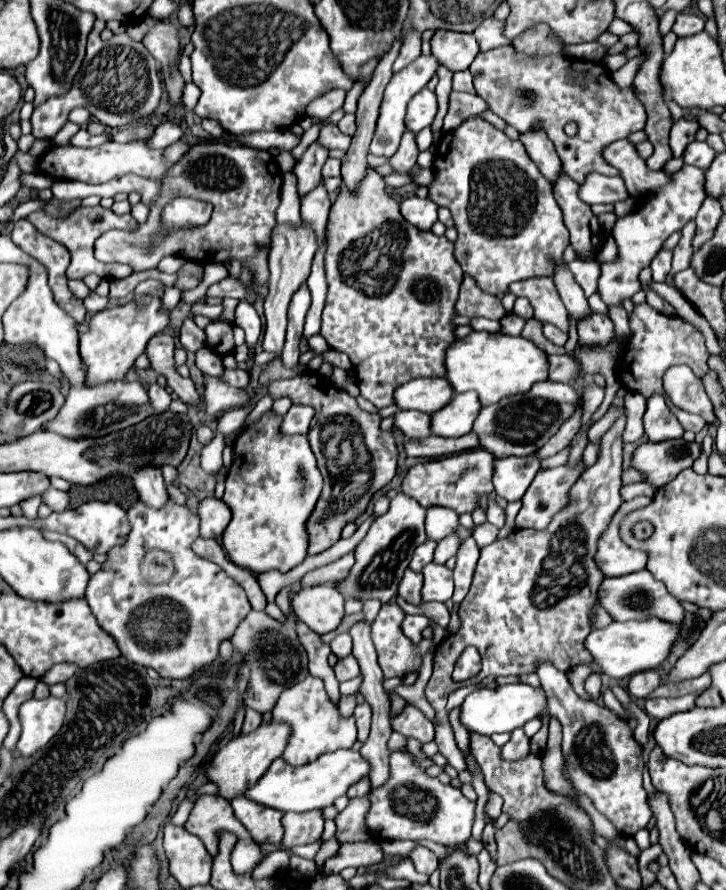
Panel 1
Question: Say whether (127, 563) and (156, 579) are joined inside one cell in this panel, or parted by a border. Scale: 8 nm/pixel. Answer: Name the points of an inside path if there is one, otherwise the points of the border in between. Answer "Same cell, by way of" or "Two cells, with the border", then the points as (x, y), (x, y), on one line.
Same cell, by way of (146, 579)

